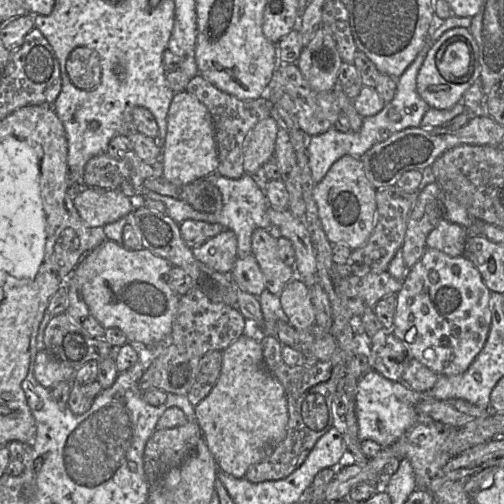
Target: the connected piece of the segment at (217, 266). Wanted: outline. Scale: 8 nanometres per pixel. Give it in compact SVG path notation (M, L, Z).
M223 229L216 236L191 250L194 258L210 269L229 274L238 258L237 237L232 230Z

